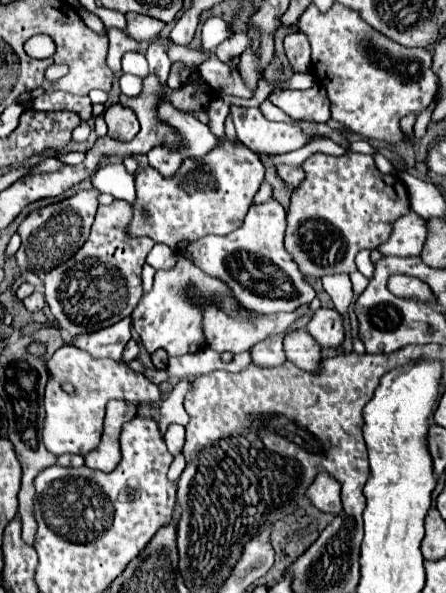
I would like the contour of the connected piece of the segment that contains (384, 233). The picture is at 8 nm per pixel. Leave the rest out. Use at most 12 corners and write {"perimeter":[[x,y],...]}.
{"perimeter":[[316,153],[286,251],[306,277],[352,273],[410,211],[372,155]]}

